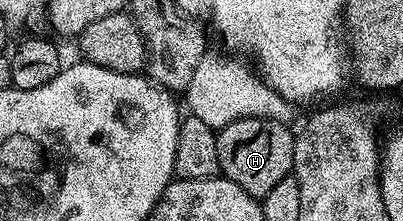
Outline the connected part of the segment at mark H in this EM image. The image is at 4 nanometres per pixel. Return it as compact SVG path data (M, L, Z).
M238 118L238 122L230 122L226 127L219 129L216 134L218 142L218 166L224 179L234 182L234 186L242 186L246 194L263 198L282 182L282 178L293 175L292 163L294 162L294 146L296 136L288 129L289 125L282 120L262 118Z

